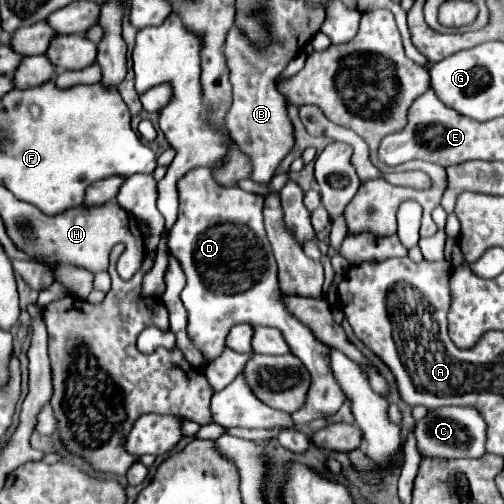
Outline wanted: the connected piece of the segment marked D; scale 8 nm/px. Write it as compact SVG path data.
M194 168L188 172L178 182L178 192L180 210L178 220L170 230L168 246L186 274L182 300L188 308L188 334L192 342L208 360L214 360L224 350L224 340L232 326L252 322L278 328L284 334L292 354L302 360L312 376L308 400L304 408L292 416L294 430L312 434L312 424L336 414L346 398L330 372L328 348L312 336L308 326L300 324L300 320L288 312L282 300L284 294L278 286L276 260L262 224L264 198L236 186L220 186L210 168Z

